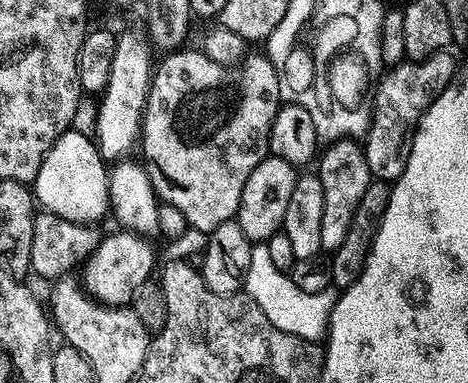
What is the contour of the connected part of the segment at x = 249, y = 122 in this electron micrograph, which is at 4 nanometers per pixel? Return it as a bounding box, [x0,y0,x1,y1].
[139,49,283,232]

